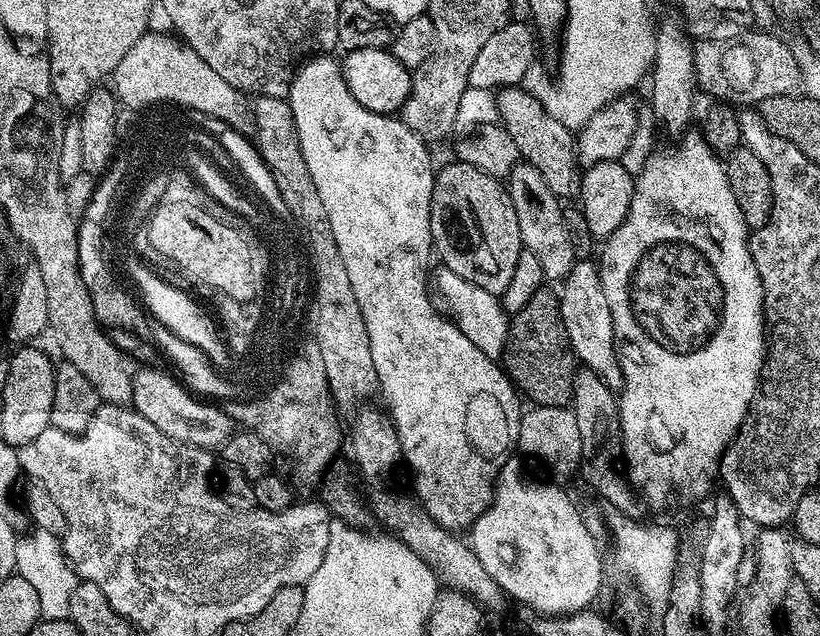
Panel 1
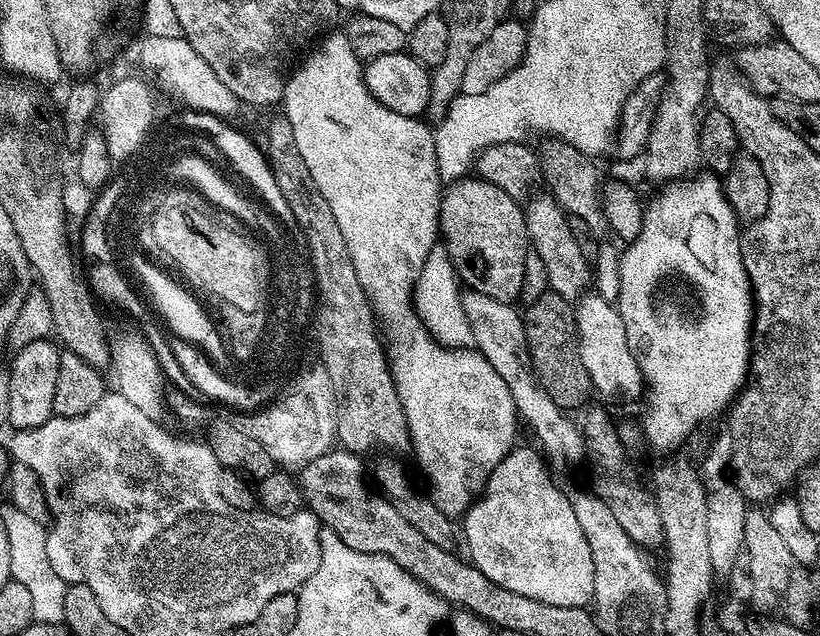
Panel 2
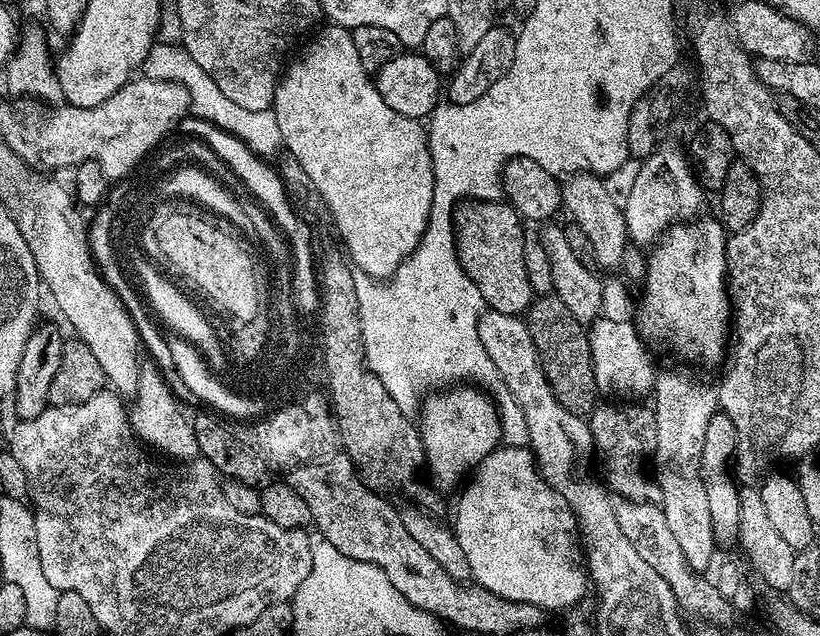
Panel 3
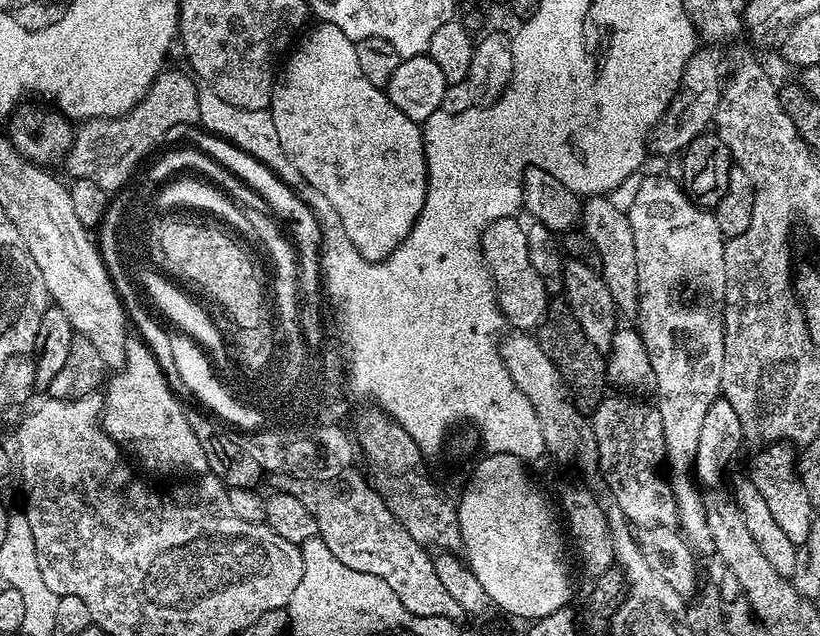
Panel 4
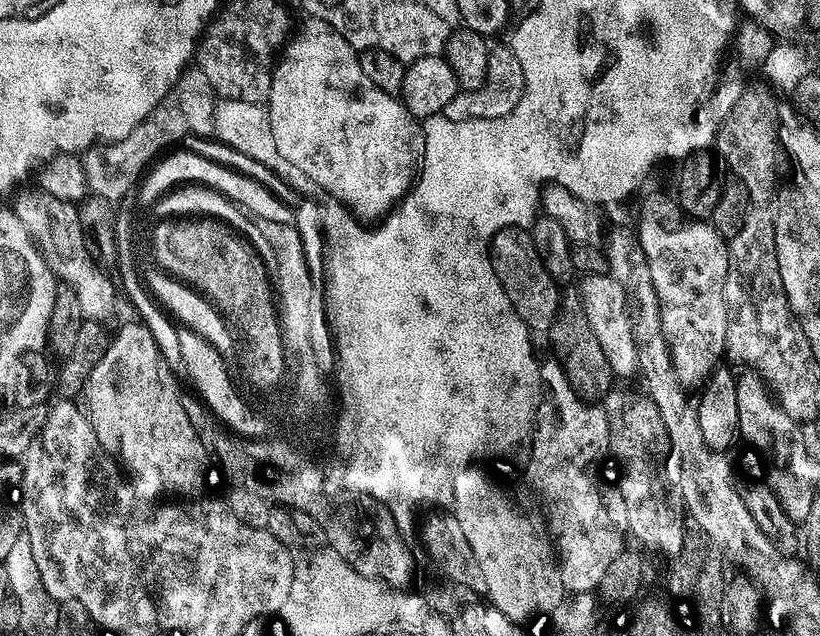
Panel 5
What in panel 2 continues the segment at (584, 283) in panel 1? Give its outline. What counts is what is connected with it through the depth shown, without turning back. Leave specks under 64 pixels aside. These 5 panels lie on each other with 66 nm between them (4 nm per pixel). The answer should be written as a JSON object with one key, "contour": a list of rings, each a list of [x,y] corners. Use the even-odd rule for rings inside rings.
{"contour":[[[592,295],[582,296],[574,308],[582,364],[598,394],[600,392],[616,402],[632,402],[643,395],[646,385],[637,360],[629,348],[619,309],[609,299],[606,301],[600,296]]]}

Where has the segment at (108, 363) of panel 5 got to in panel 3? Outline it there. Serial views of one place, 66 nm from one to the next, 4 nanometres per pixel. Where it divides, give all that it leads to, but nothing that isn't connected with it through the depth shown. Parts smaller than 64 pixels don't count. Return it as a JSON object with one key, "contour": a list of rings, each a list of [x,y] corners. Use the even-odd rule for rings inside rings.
{"contour":[[[141,367],[138,390],[132,401],[134,401],[130,404],[132,431],[149,449],[157,448],[152,450],[159,453],[161,457],[171,458],[176,462],[187,462],[200,456],[198,442],[194,438],[192,420],[184,417],[181,401],[168,388],[157,367]]]}

